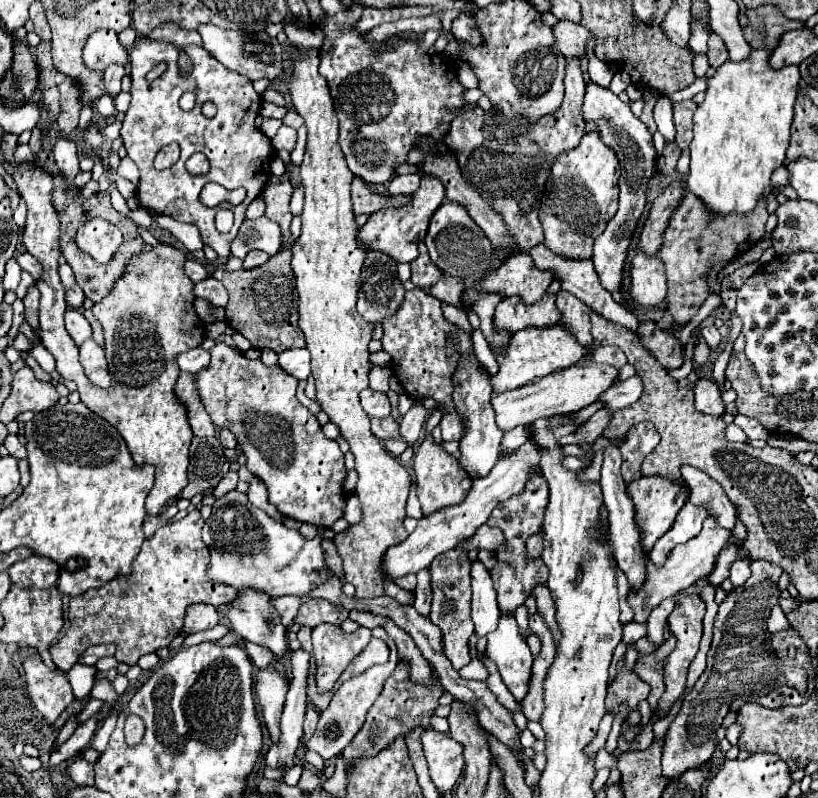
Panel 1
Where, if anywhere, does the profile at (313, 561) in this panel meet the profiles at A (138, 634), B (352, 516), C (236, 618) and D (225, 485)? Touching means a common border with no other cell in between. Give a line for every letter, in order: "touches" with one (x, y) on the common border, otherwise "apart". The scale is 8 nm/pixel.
A: touches (208, 563)
B: apart
C: touches (256, 590)
D: touches (226, 493)

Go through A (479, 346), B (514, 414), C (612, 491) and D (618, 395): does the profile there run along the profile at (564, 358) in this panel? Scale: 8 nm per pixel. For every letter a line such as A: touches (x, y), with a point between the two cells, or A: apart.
A: touches (495, 361)
B: touches (537, 379)
C: apart
D: apart

